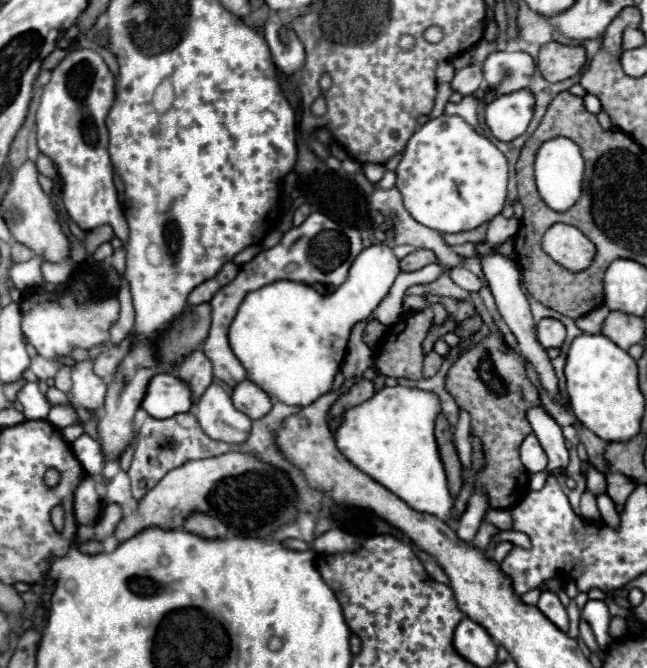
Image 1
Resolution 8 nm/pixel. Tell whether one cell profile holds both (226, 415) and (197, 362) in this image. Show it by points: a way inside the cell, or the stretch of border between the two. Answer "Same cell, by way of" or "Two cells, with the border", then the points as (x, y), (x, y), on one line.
Two cells, with the border (194, 411), (197, 410), (198, 401), (200, 400), (200, 397), (204, 394), (204, 391), (206, 391), (206, 389), (215, 380)

